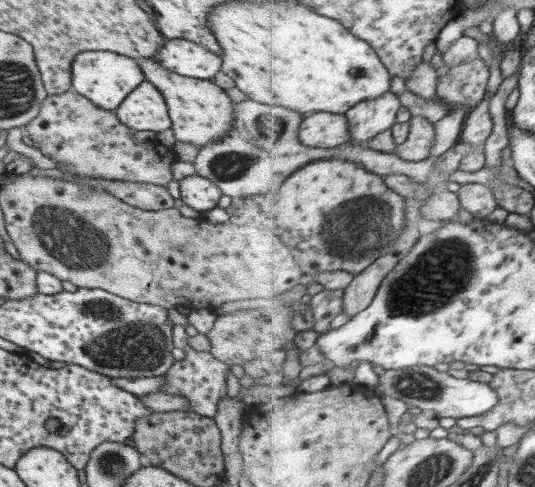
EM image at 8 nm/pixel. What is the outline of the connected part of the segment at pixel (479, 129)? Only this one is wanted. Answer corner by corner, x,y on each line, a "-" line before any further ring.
486,97
465,119
461,140
481,147
494,131
494,120
490,113
490,98

